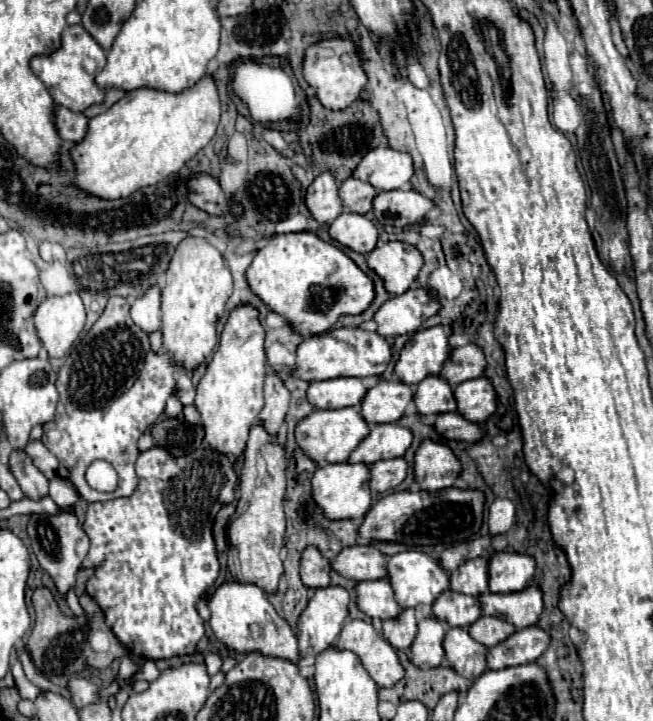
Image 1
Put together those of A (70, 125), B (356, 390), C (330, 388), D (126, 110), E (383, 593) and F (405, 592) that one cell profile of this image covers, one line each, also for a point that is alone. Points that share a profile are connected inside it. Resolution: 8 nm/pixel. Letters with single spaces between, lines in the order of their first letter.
A
B C
D
E
F

